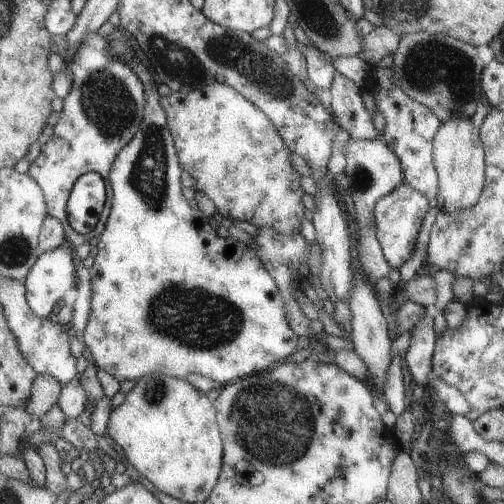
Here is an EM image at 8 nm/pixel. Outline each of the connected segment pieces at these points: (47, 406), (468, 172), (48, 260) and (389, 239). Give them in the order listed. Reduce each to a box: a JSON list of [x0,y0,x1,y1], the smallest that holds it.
[[25,373,64,419],[434,119,486,213],[25,240,77,317],[373,183,429,268]]

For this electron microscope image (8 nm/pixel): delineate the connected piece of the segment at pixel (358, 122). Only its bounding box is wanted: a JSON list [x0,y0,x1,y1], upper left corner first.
[330,71,380,139]

